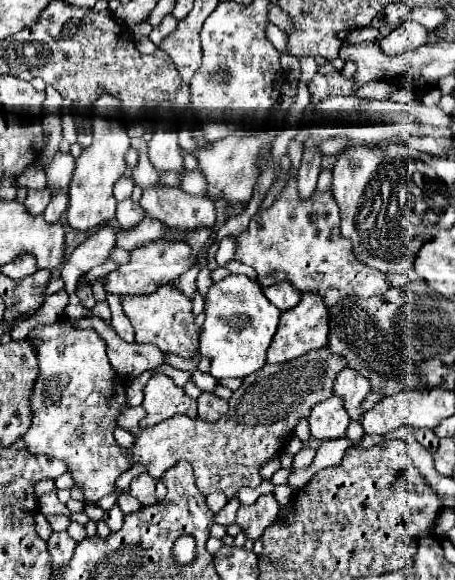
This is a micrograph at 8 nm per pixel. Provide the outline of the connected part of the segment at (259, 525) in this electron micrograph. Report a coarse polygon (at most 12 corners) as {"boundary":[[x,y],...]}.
{"boundary":[[273,494],[251,506],[239,506],[237,524],[247,538],[261,538],[277,520]]}

